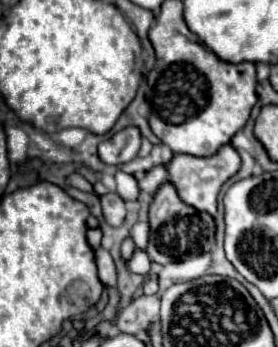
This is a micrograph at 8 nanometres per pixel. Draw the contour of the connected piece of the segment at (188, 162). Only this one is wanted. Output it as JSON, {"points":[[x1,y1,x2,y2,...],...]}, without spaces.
{"points":[[226,144,222,146,214,156,208,158,198,158,198,156,186,156,186,154,174,154,172,162,168,164,168,172,170,172,170,182,176,186,180,198,194,206,196,210,204,210,208,214,216,214,216,198,218,192,222,188,222,184,234,176,240,170,240,156,238,152]]}

